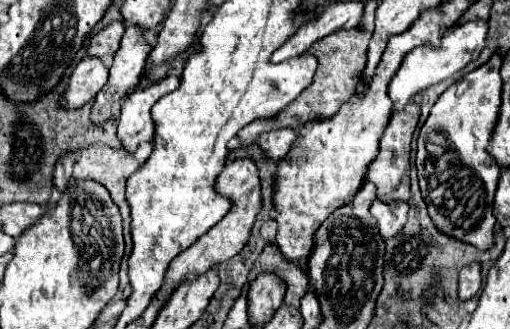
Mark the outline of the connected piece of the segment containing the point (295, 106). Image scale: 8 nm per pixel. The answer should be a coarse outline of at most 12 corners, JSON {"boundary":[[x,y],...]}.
{"boundary":[[371,32],[315,42],[319,68],[307,92],[271,120],[239,132],[241,144],[277,128],[333,118],[355,94]]}

